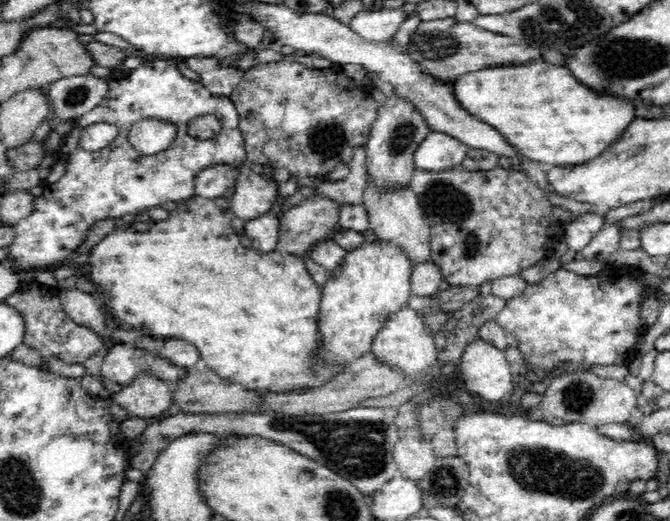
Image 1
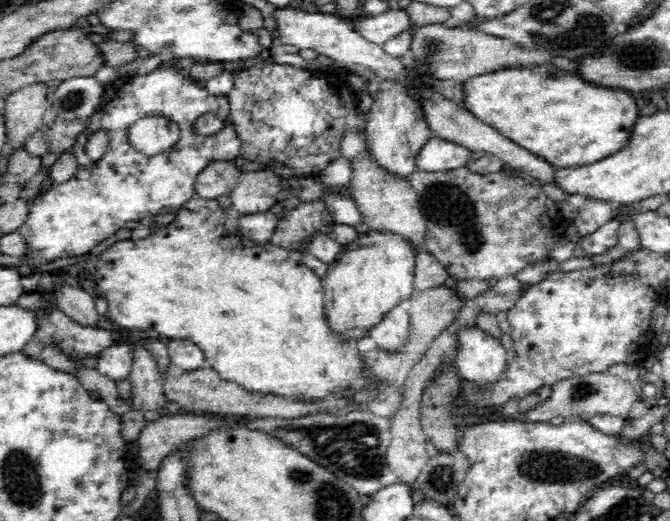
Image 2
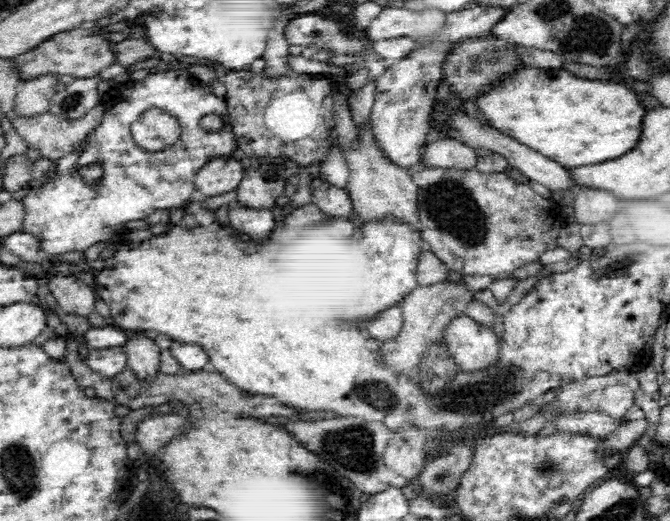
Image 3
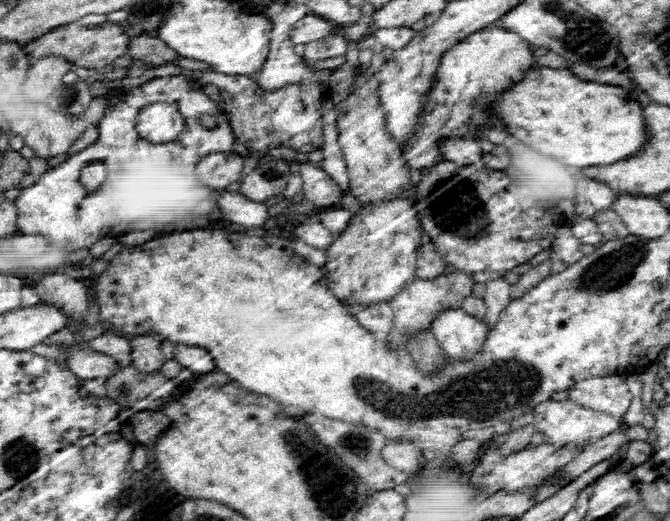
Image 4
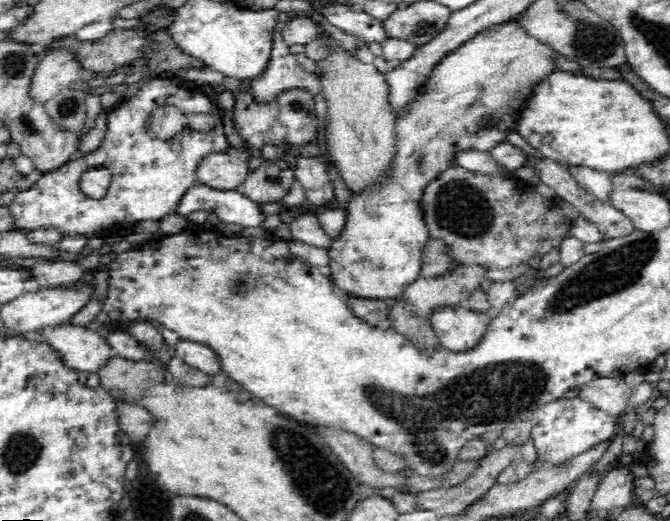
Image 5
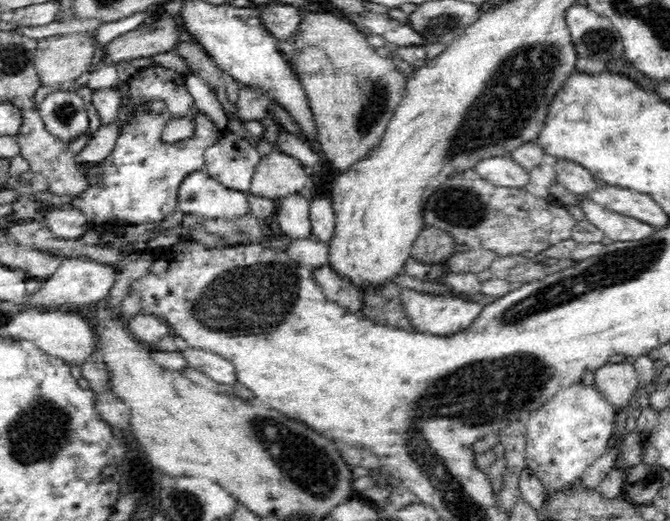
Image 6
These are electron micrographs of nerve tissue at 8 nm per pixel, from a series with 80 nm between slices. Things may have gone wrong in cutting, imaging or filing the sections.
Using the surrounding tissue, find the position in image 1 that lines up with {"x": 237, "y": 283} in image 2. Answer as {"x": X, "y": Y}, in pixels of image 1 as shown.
{"x": 238, "y": 285}

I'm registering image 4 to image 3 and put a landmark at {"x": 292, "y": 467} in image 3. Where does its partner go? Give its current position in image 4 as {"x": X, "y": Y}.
{"x": 298, "y": 463}

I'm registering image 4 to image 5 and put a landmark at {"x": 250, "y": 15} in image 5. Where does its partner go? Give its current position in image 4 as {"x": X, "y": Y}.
{"x": 253, "y": 18}

